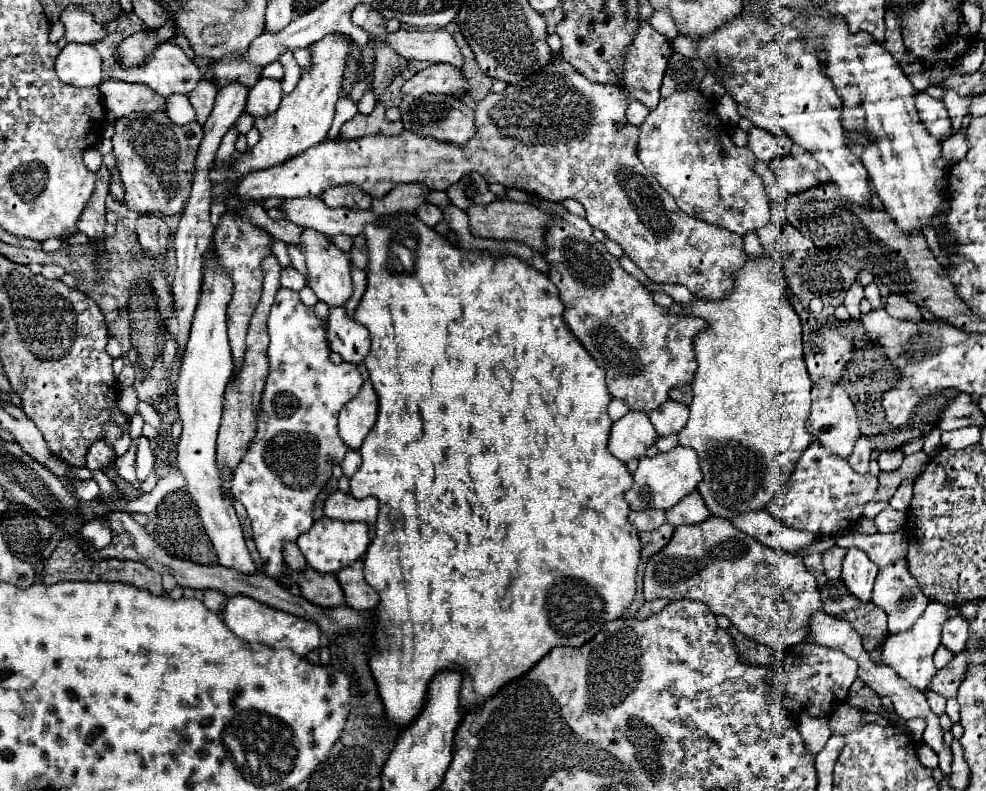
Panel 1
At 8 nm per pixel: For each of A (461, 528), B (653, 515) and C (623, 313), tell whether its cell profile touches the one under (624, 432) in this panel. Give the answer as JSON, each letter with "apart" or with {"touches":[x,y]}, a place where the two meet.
{"A":{"touches":[609,449]},"B":"apart","C":{"touches":[639,411]}}

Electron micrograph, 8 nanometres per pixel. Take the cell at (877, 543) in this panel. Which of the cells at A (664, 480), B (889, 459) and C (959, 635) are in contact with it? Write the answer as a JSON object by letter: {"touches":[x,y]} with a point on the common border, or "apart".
{"A":"apart","B":"apart","C":"apart"}

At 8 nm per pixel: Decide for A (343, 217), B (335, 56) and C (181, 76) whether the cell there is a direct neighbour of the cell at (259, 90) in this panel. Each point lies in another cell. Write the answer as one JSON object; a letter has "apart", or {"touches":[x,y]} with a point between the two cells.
{"A":"apart","B":{"touches":[273,111]},"C":"apart"}

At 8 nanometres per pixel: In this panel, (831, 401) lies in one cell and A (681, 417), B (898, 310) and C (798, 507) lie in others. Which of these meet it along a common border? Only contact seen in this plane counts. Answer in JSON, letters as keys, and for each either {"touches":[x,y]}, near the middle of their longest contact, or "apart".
{"A":"apart","B":"apart","C":{"touches":[829,450]}}

